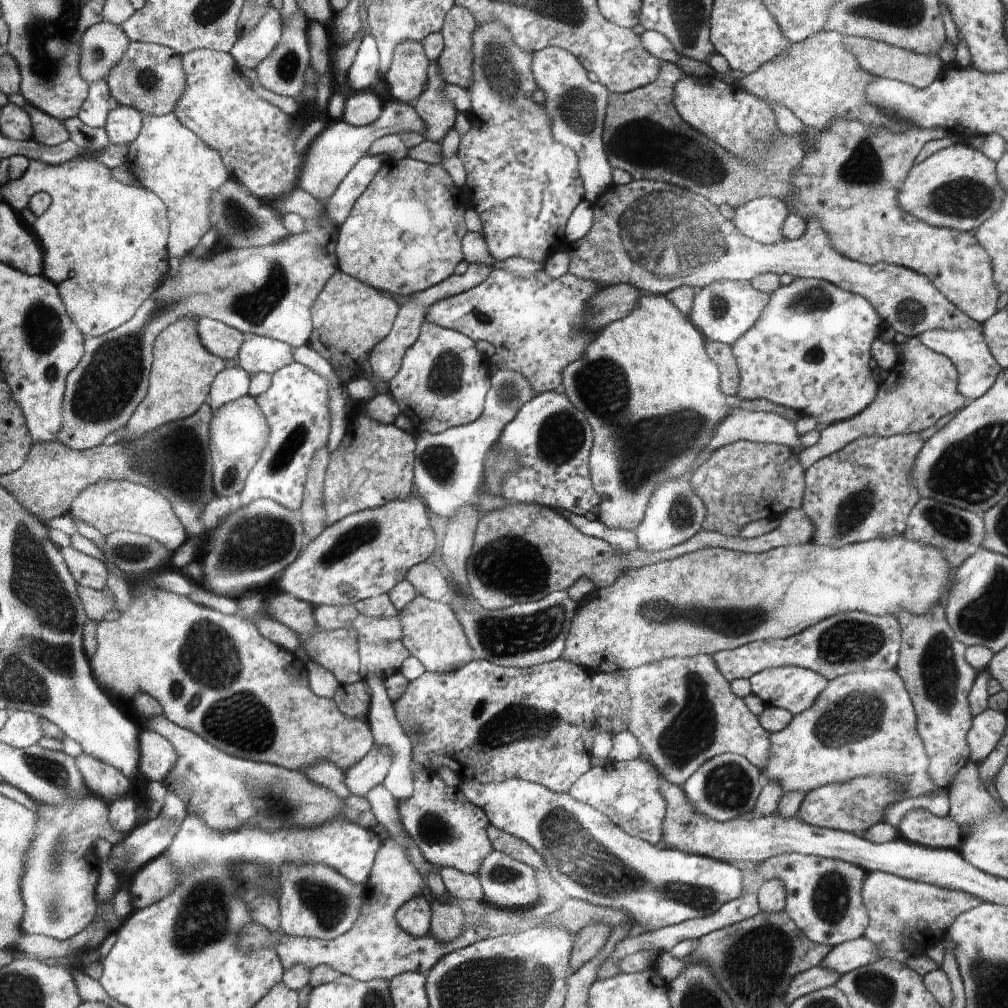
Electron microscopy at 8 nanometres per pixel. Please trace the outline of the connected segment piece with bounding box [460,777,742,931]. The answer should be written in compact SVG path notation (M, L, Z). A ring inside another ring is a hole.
M521 778L481 783L464 780L460 784L462 792L472 804L483 808L496 828L524 839L544 857L551 878L564 890L567 898L592 900L627 912L641 931L651 931L687 920L714 915L734 890L734 898L742 897L742 878L732 866L720 866L704 862L702 858L688 858L688 853L678 849L665 849L659 844L650 844L642 838L632 836L616 826L604 813L584 801L576 800L570 793L554 792L547 786Z

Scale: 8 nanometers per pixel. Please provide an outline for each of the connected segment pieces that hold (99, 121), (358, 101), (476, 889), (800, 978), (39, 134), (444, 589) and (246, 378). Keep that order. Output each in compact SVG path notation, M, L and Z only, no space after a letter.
M107 80L92 84L90 98L79 114L81 119L91 127L106 127L109 114L113 111L112 104L110 104L112 95Z
M372 91L352 94L345 102L342 118L355 127L372 124L380 116L384 105L383 99Z
M452 867L439 868L448 895L457 900L484 900L485 896L477 875L468 874Z
M816 965L807 971L801 972L791 980L791 986L788 987L786 992L786 1000L791 1003L812 991L834 985L840 977L837 972Z
M27 102L25 109L32 115L35 138L42 144L55 147L71 139L69 128L55 116Z
M429 561L418 563L407 572L405 578L414 586L417 594L433 601L449 602L452 594L451 584L434 563Z
M225 366L211 384L210 398L207 403L212 409L220 407L233 400L240 399L253 392L249 374L240 366Z

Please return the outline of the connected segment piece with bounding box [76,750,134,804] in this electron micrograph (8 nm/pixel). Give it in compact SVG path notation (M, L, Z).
M84 750L76 760L89 788L107 803L112 804L118 797L134 793L131 788L132 780L121 773L119 768L113 767Z

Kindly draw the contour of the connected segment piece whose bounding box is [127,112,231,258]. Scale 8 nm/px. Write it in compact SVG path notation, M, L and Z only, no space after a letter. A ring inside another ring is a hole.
M176 112L164 116L144 113L142 118L142 134L130 144L127 164L137 182L156 192L167 204L171 220L171 256L183 258L211 229L211 198L231 176L221 156L186 128Z

